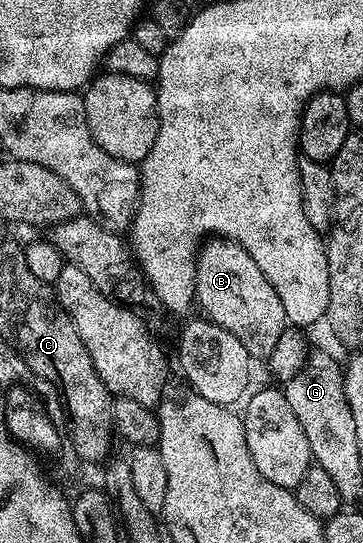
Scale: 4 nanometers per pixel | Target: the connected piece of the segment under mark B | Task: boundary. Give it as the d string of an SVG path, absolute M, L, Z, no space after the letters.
M213 237L205 241L196 256L196 296L195 301L205 310L207 321L226 328L246 348L249 359L267 360L278 344L278 336L286 329L286 319L282 300L270 284L268 277L254 264L254 256L246 252L239 242L229 242L226 238Z

